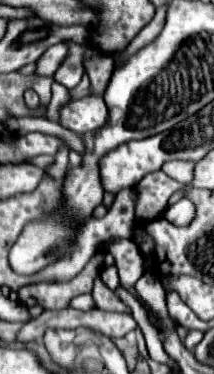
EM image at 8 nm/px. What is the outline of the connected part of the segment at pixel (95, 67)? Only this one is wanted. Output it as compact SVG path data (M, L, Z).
M102 54L98 56L98 60L90 60L90 66L86 66L86 74L90 76L92 92L96 90L100 90L100 94L104 92L112 76L112 64L114 64L114 58L110 54Z

